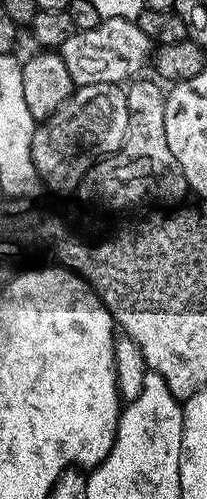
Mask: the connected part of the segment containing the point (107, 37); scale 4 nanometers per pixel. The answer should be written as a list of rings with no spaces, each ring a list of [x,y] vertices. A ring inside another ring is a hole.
[[[126,18],[101,19],[94,30],[77,30],[58,49],[62,62],[66,64],[66,70],[70,70],[70,78],[73,85],[90,86],[91,84],[119,84],[131,81],[139,77],[148,64],[150,53],[154,45],[151,40],[142,34],[134,20]]]

